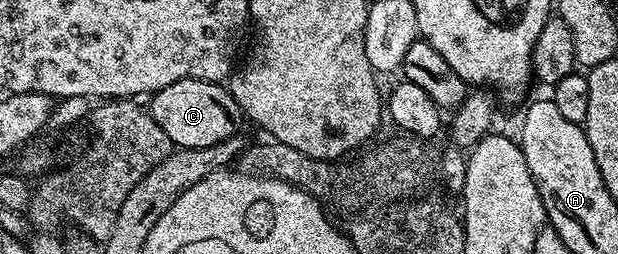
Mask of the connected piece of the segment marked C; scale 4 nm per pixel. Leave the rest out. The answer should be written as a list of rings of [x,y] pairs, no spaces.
[[[181,79],[164,89],[155,91],[149,96],[148,110],[156,125],[160,125],[164,133],[168,133],[171,144],[175,148],[216,145],[228,137],[239,134],[238,122],[243,122],[244,119],[242,110],[238,108],[238,102],[231,97],[229,90],[222,83],[209,83],[203,79]]]

